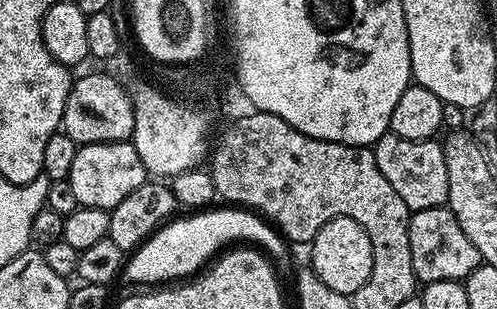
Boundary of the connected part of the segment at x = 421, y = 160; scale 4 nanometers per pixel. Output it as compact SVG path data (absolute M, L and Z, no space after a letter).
M386 134L377 139L377 143L372 145L372 150L375 162L379 166L379 174L383 174L387 182L391 182L395 194L403 198L410 213L448 205L447 158L440 139L408 140Z

